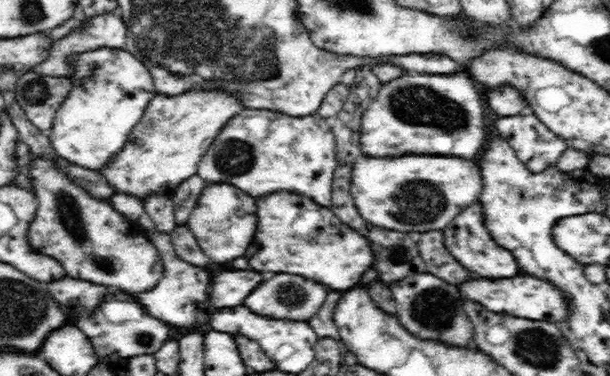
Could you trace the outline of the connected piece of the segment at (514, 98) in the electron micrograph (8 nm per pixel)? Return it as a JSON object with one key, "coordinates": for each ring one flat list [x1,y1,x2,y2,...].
{"coordinates":[[497,86,494,90,486,91,485,95,488,107,499,117,531,114,527,100,513,86]]}

